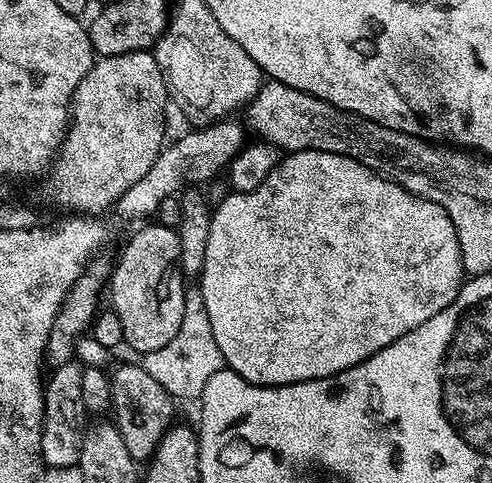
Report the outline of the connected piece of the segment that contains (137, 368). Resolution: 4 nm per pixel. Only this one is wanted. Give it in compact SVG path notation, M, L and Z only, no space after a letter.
M136 362L125 363L122 367L111 371L109 388L111 415L114 415L112 418L115 420L117 432L123 437L123 445L127 445L127 453L131 453L131 457L135 460L147 461L152 457L154 449L166 431L174 426L174 397Z

